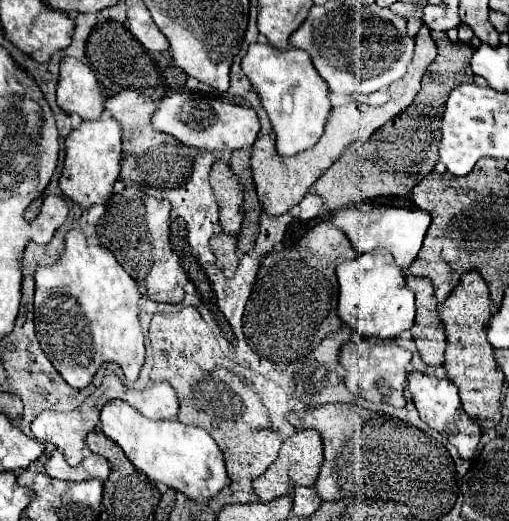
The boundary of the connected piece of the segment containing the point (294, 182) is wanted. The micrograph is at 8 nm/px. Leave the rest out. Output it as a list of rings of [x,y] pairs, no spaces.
[[[424,25],[418,35],[416,35],[416,49],[414,49],[414,57],[412,57],[412,63],[408,65],[408,71],[402,79],[394,81],[390,85],[390,99],[380,105],[380,107],[370,107],[370,105],[364,105],[364,103],[348,103],[348,105],[342,105],[342,107],[336,107],[332,109],[330,113],[330,119],[326,121],[326,129],[324,129],[324,135],[320,137],[320,141],[302,151],[302,153],[296,153],[292,155],[290,159],[282,159],[278,153],[276,153],[276,147],[272,143],[272,137],[258,137],[256,143],[252,145],[252,175],[254,175],[254,183],[256,183],[256,195],[264,207],[264,211],[268,215],[282,215],[286,213],[290,207],[298,205],[302,201],[302,197],[308,193],[308,189],[318,181],[318,177],[342,155],[342,151],[362,139],[362,141],[368,141],[370,135],[380,129],[386,121],[390,121],[392,117],[396,117],[398,113],[402,113],[416,97],[416,93],[420,91],[420,79],[424,77],[428,65],[434,61],[436,57],[436,43],[430,35],[430,29]]]

